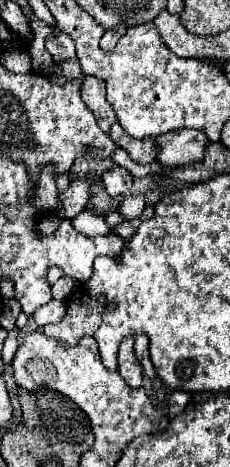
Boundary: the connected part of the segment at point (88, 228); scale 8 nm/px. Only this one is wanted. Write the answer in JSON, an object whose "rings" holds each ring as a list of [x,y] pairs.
{"rings":[[[82,210],[78,216],[74,216],[72,220],[72,226],[80,232],[80,234],[84,234],[84,236],[88,236],[88,238],[92,238],[92,236],[106,236],[106,234],[110,234],[110,226],[104,222],[104,218],[102,216],[96,216],[96,214],[92,214],[90,210]]]}

